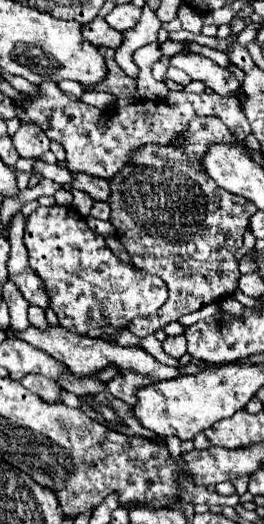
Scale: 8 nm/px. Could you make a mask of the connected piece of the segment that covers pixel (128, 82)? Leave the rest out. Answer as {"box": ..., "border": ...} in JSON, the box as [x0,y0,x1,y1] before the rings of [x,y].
{"box":[99,59,139,107],"border":[[[107,59],[107,69],[109,69],[109,73],[107,73],[105,81],[99,85],[99,89],[113,93],[117,97],[119,107],[127,107],[127,105],[135,103],[139,99],[137,79],[123,75],[123,71],[117,67],[117,63],[113,59]]]}

